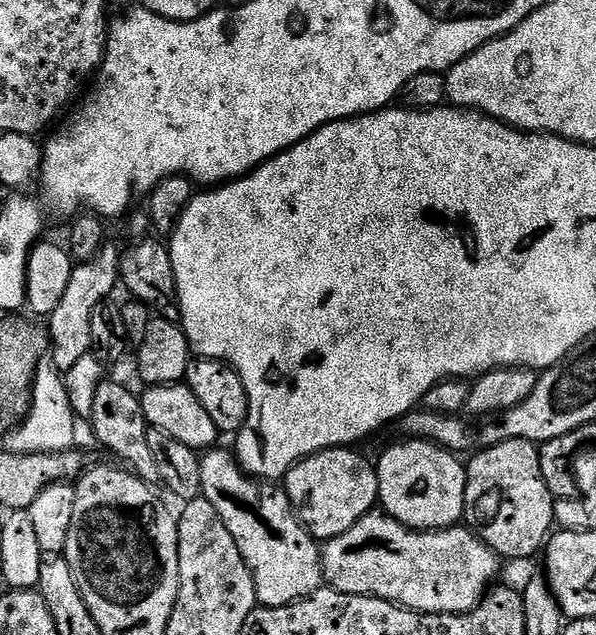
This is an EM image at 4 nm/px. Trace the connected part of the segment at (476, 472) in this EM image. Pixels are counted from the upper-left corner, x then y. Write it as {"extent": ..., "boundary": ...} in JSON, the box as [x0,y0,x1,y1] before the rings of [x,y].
{"extent":[465,440,554,560],"boundary":[[[505,440],[483,452],[473,453],[469,457],[466,469],[466,511],[465,527],[475,532],[500,558],[526,560],[543,551],[554,522],[554,495],[544,482],[540,470],[540,448],[531,440]]]}

